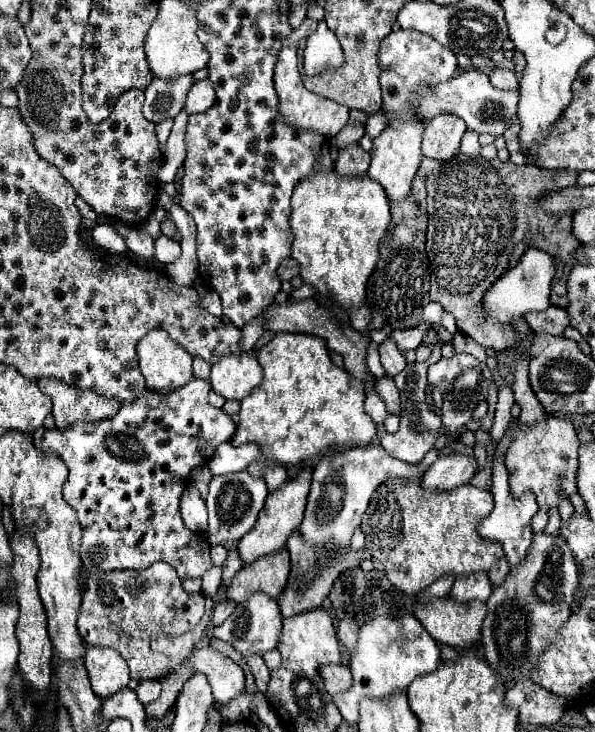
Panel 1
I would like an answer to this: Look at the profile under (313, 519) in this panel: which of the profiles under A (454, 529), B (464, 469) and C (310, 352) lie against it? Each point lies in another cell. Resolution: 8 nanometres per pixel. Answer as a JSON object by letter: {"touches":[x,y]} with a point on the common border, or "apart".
{"A":{"touches":[378,487]},"B":{"touches":[429,466]},"C":{"touches":[357,447]}}

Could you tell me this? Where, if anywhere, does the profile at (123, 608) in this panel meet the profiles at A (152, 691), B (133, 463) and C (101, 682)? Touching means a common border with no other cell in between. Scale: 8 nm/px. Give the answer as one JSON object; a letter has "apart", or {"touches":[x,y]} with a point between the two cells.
{"A":{"touches":[148,679]},"B":{"touches":[139,569]},"C":{"touches":[116,652]}}

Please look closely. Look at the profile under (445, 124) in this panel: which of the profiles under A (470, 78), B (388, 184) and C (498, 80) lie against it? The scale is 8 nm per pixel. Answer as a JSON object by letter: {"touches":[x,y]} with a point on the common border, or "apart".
{"A":{"touches":[450,114]},"B":{"touches":[421,140]},"C":"apart"}

